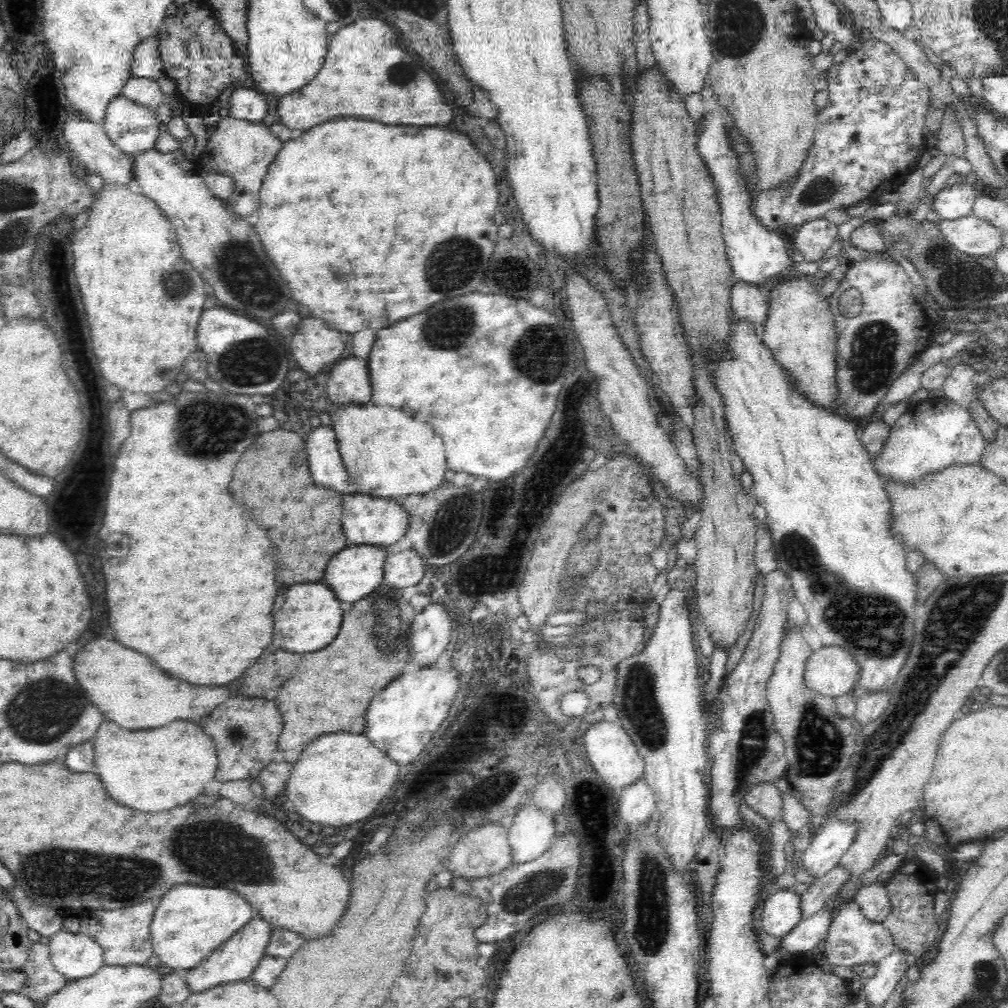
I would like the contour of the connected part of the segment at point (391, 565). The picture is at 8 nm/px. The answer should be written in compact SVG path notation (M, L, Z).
M412 548L387 554L383 566L383 580L396 590L416 586L424 576L424 567L421 564L421 557Z

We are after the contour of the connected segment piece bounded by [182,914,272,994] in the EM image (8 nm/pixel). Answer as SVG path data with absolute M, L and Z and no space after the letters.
M255 914L252 922L246 924L238 934L226 940L220 948L207 956L198 966L183 972L182 977L186 981L187 990L191 994L200 994L206 990L212 990L216 986L235 983L250 978L252 971L258 966L260 959L265 955L264 949L270 940L272 926L262 917Z

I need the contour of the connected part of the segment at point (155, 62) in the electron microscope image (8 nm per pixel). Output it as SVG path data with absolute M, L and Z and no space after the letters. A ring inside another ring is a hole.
M150 36L138 44L131 64L131 78L143 78L157 82L162 76L162 64L159 63L158 53L155 50L155 36Z

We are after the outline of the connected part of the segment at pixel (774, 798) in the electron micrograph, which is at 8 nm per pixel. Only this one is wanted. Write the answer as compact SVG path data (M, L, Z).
M758 782L748 788L748 792L741 796L742 802L752 806L762 814L767 821L776 821L780 816L780 790L773 782Z

